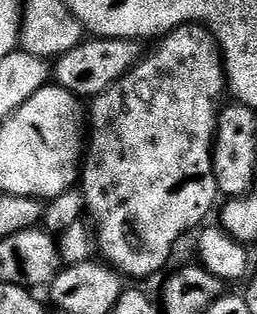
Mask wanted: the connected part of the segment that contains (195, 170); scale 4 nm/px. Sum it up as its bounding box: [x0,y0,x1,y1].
[78,23,226,278]

